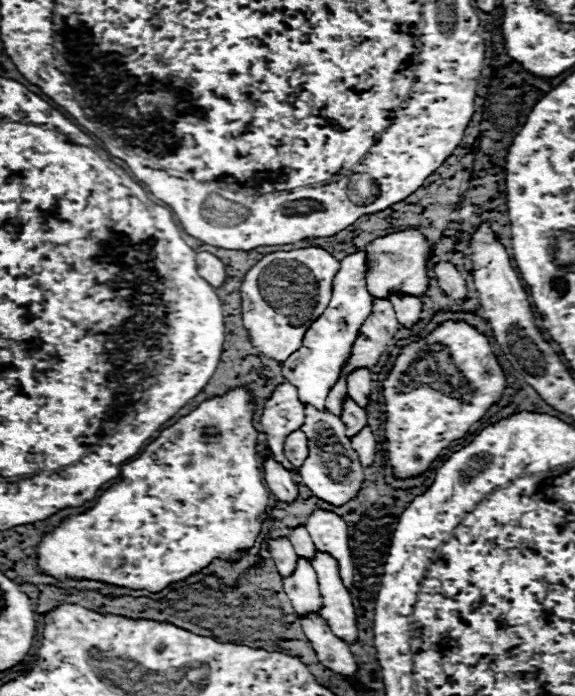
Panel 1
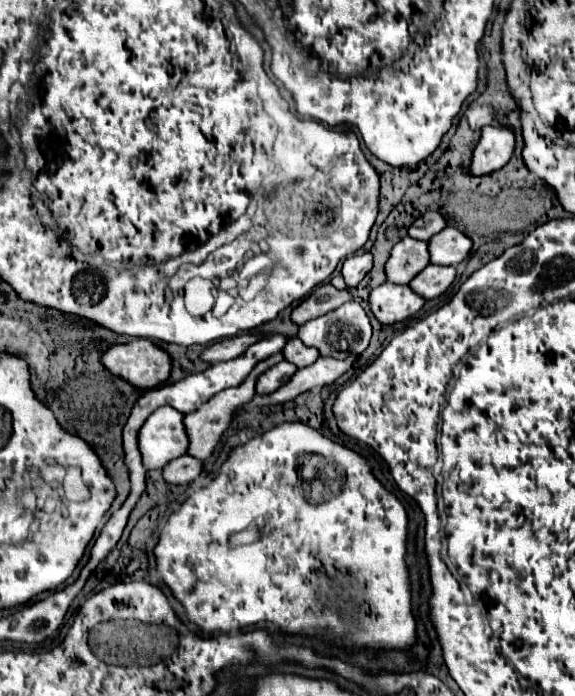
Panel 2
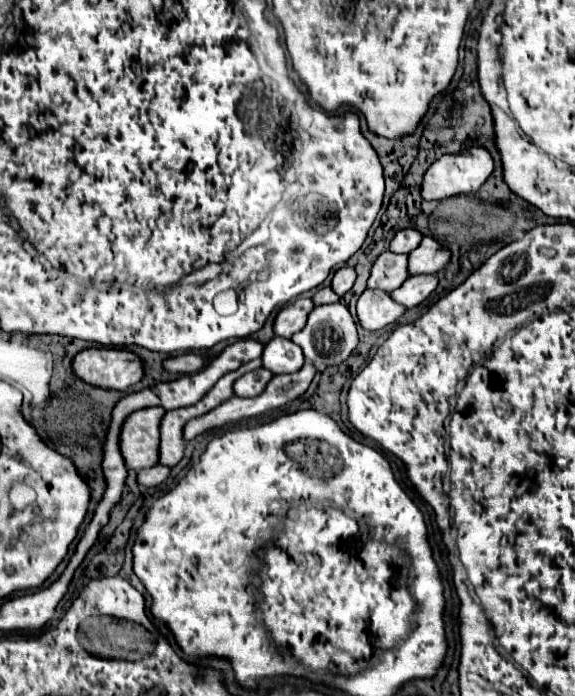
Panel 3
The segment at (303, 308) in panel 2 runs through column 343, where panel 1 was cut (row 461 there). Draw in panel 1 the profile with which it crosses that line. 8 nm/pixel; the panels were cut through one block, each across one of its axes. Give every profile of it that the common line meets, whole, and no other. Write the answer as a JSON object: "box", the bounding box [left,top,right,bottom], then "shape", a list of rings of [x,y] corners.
{"box":[284,430,308,468],"shape":[[[296,430],[286,438],[284,454],[296,468],[300,468],[304,464],[304,460],[308,458],[308,438],[302,430]]]}

